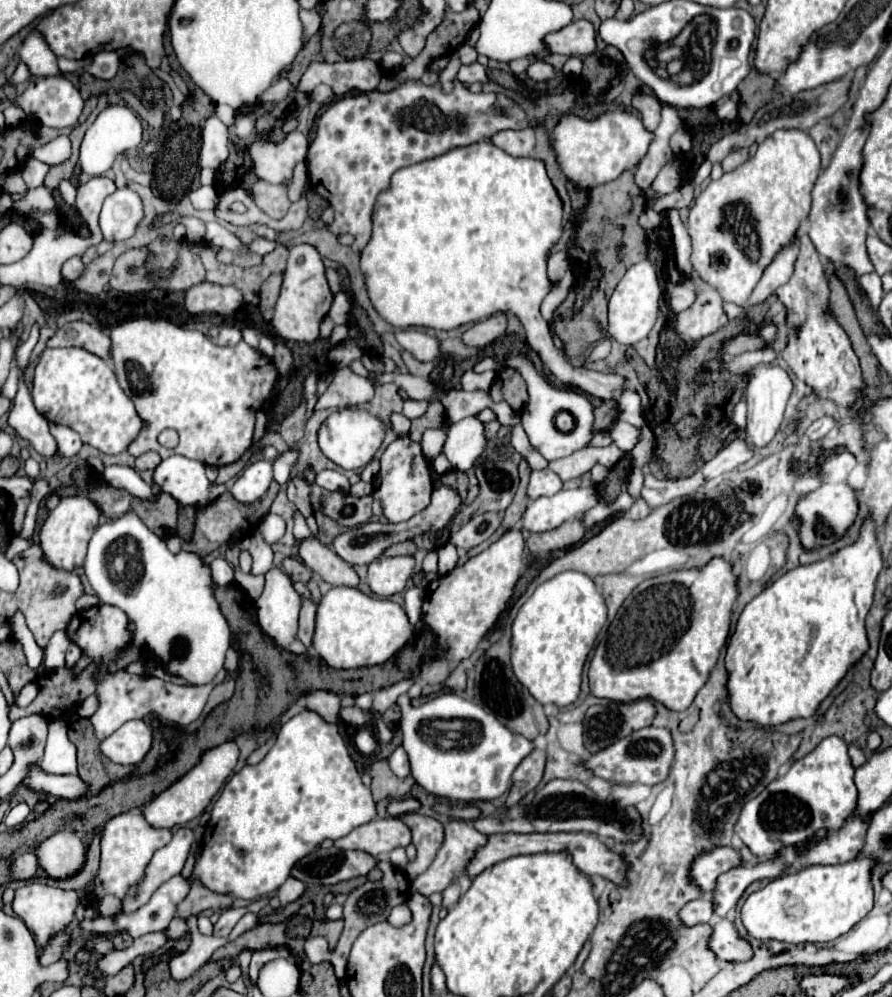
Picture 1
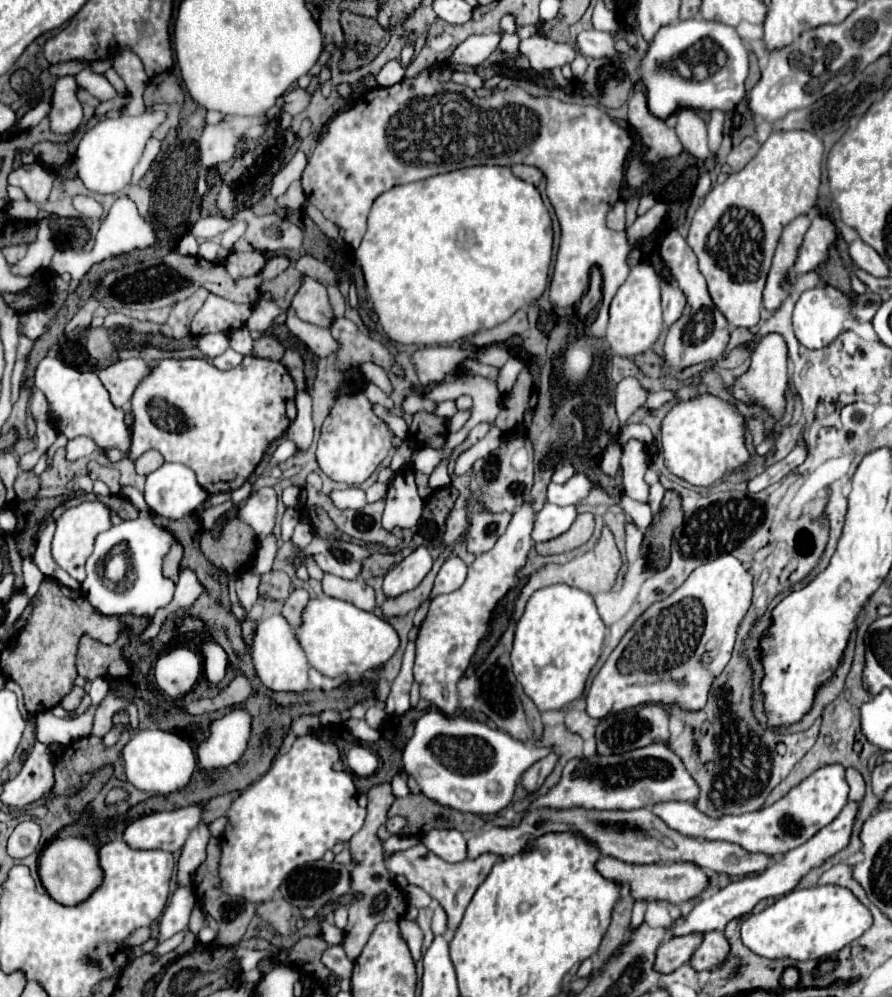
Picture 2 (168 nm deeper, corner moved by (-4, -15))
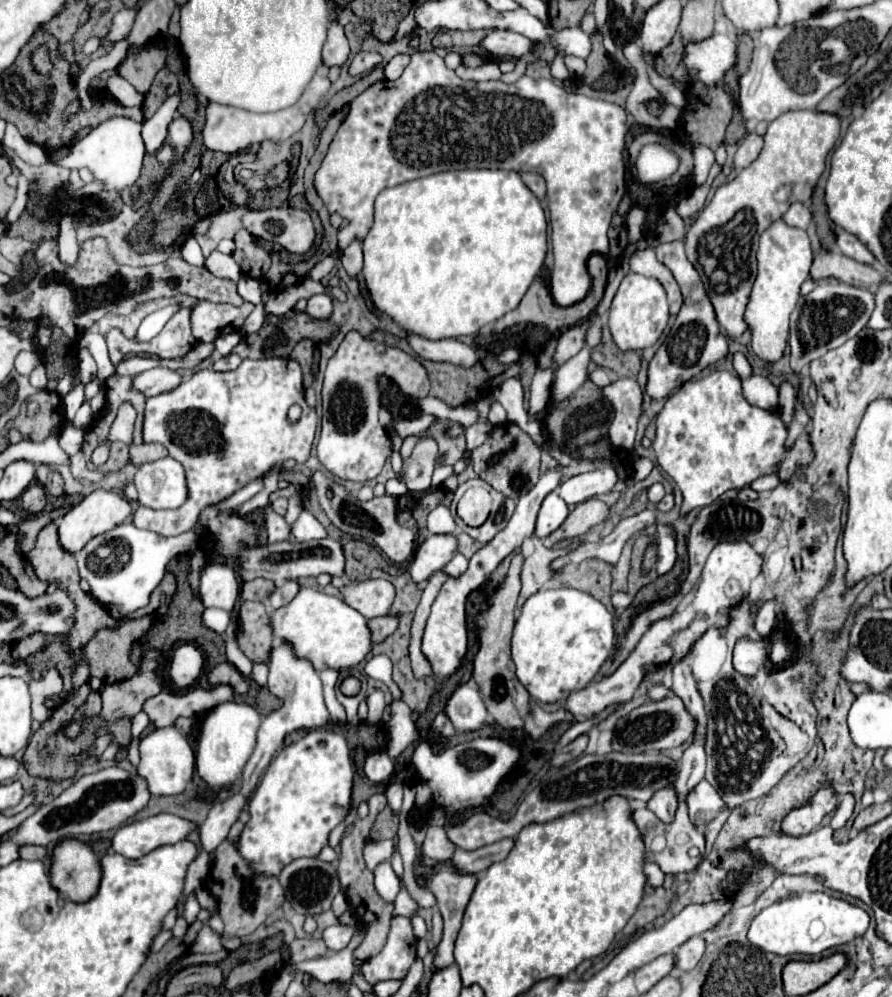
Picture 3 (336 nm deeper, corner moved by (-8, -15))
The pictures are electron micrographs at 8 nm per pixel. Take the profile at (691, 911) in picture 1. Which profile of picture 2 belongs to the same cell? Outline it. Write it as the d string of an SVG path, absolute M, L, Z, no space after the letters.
M691 932L685 936L671 936L657 948L657 962L655 968L663 974L677 970L681 964L689 962L697 946L701 944L703 934Z

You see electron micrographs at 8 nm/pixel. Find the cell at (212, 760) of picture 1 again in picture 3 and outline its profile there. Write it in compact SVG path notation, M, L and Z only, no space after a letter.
M157 814L121 826L111 838L111 848L129 860L137 860L159 846L185 840L193 830L195 824L189 820L173 814Z

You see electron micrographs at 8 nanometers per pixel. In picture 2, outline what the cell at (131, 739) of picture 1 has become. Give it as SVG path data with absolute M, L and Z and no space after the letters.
M157 728L135 732L131 740L123 746L121 758L125 762L127 782L151 794L169 794L169 792L181 790L189 782L195 770L195 754L189 742L173 732L161 732Z

